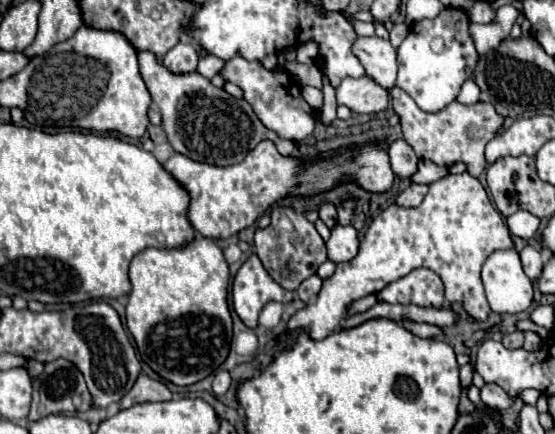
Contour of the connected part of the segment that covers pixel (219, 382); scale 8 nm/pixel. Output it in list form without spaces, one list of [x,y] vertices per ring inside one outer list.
[[[218,371],[216,377],[214,377],[214,383],[212,383],[212,391],[216,395],[224,395],[230,387],[230,373],[228,371]]]

